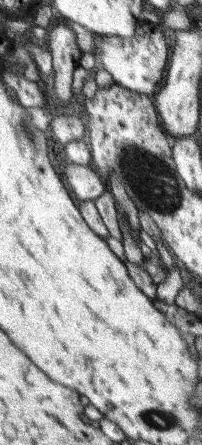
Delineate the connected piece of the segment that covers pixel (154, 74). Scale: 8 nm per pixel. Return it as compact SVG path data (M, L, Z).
M141 25L136 28L136 35L132 39L122 37L95 37L94 52L97 66L106 70L114 82L124 88L132 89L151 98L156 95L156 89L161 86L162 76L168 64L168 48L166 42L166 31L160 25Z

